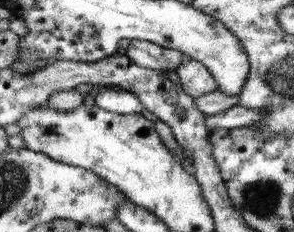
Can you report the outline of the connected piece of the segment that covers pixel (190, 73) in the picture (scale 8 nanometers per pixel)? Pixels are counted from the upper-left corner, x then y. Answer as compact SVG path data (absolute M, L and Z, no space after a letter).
M192 58L186 63L181 63L173 71L172 76L192 97L218 89L218 85L208 68Z

